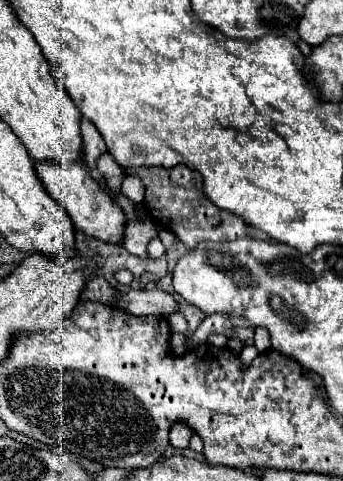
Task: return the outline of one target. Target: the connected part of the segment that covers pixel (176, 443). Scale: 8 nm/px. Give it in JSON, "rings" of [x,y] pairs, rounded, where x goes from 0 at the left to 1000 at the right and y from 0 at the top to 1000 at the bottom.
{"rings":[[[534,879],[501,884],[493,900],[496,925],[516,933],[545,933],[557,904],[563,904],[563,896],[545,884],[534,884]]]}

